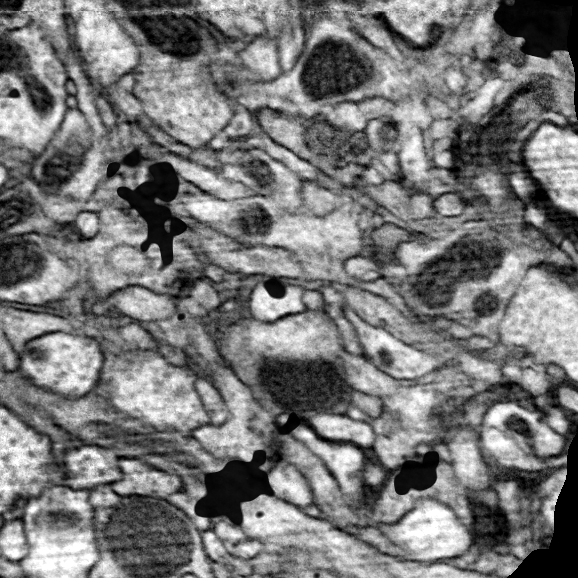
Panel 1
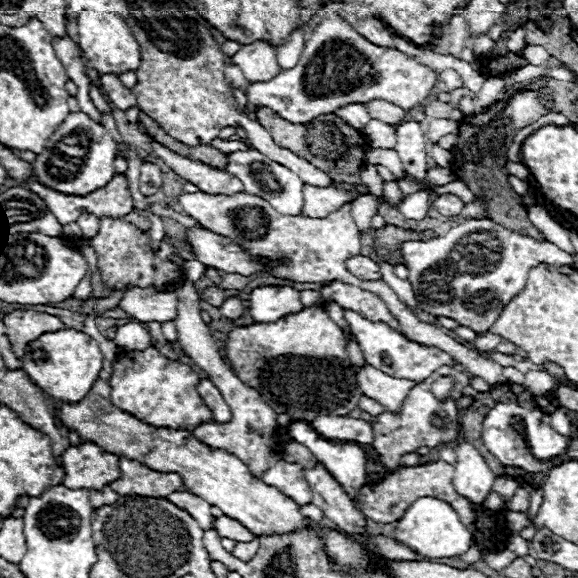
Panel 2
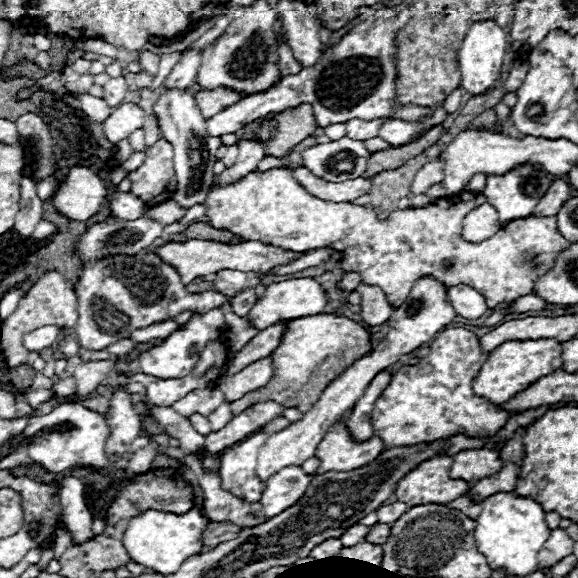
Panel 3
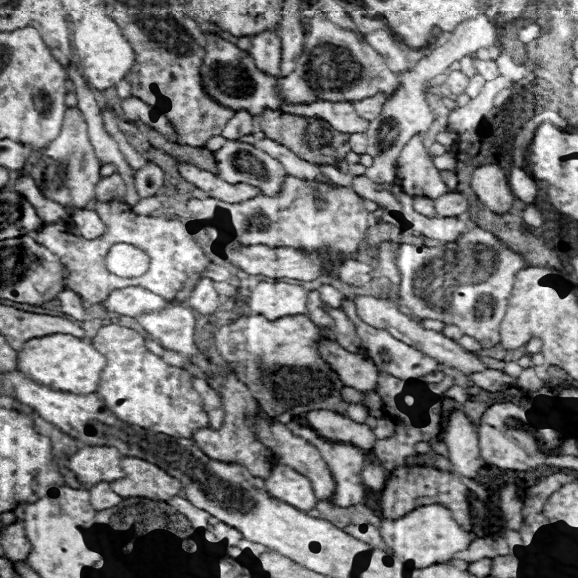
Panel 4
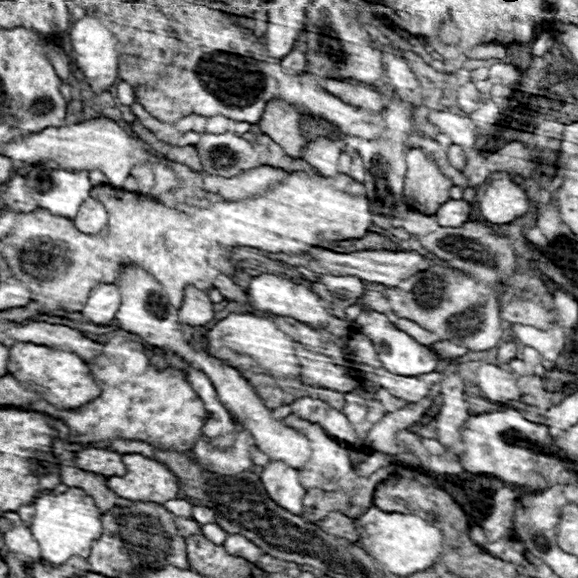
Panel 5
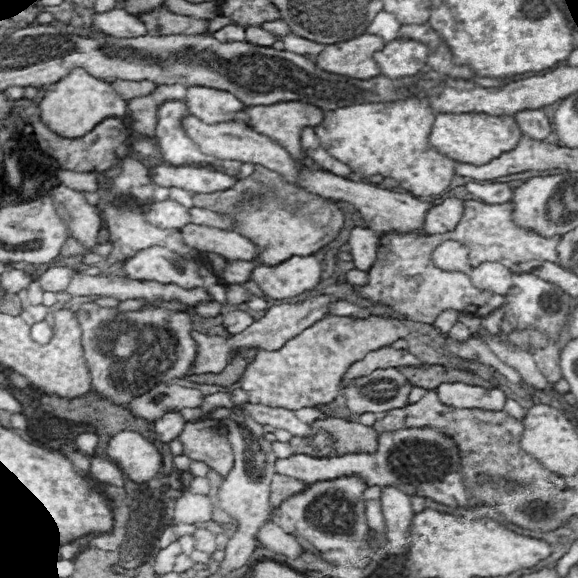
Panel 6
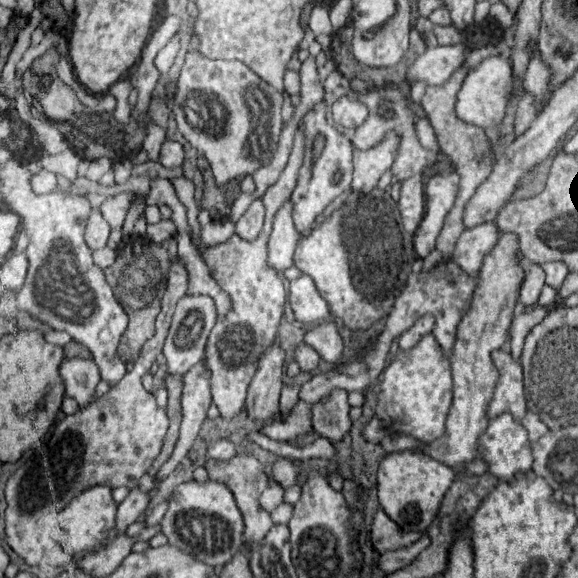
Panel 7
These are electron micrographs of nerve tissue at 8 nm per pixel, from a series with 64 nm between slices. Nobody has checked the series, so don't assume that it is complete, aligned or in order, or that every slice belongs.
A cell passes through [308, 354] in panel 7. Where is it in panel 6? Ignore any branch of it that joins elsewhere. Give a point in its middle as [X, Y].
[362, 243]

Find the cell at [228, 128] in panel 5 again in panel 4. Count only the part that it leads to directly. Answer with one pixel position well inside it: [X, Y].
[169, 46]

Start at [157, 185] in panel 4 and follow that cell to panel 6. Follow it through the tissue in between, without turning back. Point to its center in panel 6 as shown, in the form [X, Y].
[459, 331]

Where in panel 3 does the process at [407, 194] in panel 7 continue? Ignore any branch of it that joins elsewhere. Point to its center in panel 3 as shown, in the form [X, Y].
[240, 427]

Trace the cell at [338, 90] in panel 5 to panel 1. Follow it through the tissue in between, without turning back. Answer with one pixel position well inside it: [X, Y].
[372, 108]

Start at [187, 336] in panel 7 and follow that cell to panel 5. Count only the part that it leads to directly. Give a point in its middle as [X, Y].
[219, 154]

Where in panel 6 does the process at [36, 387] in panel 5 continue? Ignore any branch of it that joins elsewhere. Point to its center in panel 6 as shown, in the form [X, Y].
[476, 138]

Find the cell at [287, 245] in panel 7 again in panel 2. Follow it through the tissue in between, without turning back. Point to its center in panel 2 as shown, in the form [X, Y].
[373, 308]

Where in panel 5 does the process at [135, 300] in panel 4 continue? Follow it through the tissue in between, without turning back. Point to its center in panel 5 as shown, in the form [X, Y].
[101, 305]

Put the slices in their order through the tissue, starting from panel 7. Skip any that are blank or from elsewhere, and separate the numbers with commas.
7, 2, 1, 4, 6, 3, 5

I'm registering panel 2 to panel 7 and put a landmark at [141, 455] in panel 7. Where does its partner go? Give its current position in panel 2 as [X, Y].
[161, 107]

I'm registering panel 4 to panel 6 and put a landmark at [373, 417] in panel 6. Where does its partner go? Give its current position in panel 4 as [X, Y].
[258, 139]

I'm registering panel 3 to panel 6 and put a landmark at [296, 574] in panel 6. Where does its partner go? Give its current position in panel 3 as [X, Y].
[190, 21]

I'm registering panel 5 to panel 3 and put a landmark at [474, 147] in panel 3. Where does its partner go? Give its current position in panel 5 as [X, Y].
[101, 140]

